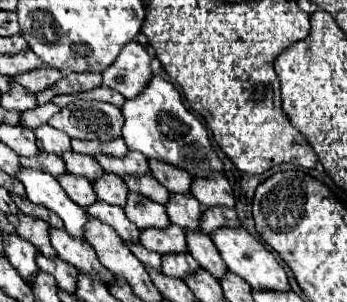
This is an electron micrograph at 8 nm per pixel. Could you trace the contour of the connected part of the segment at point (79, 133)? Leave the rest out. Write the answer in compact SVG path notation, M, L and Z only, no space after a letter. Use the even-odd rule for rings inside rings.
M75 99L67 107L61 107L61 111L55 113L47 123L61 129L71 139L111 141L121 135L123 115L121 109L111 103Z

